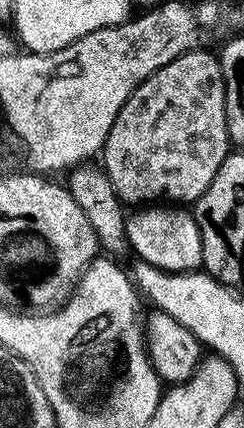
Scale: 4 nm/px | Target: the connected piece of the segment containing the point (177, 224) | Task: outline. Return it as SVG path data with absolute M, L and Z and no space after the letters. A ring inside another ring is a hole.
M144 206L133 212L126 219L125 234L131 251L136 251L143 263L164 272L195 272L201 267L202 238L191 211L180 206Z

